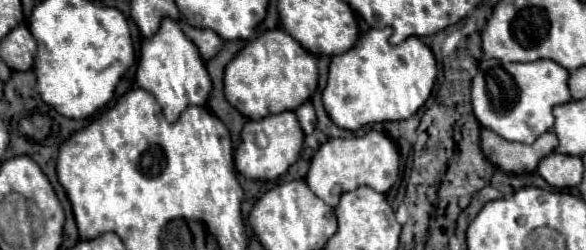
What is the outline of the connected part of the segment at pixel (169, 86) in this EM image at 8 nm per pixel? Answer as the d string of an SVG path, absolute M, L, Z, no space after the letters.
M164 18L154 36L144 38L140 46L140 60L136 68L136 84L148 90L160 104L168 122L174 122L182 110L190 104L204 106L212 90L212 82L206 70L206 64L192 40L184 36L180 22Z

